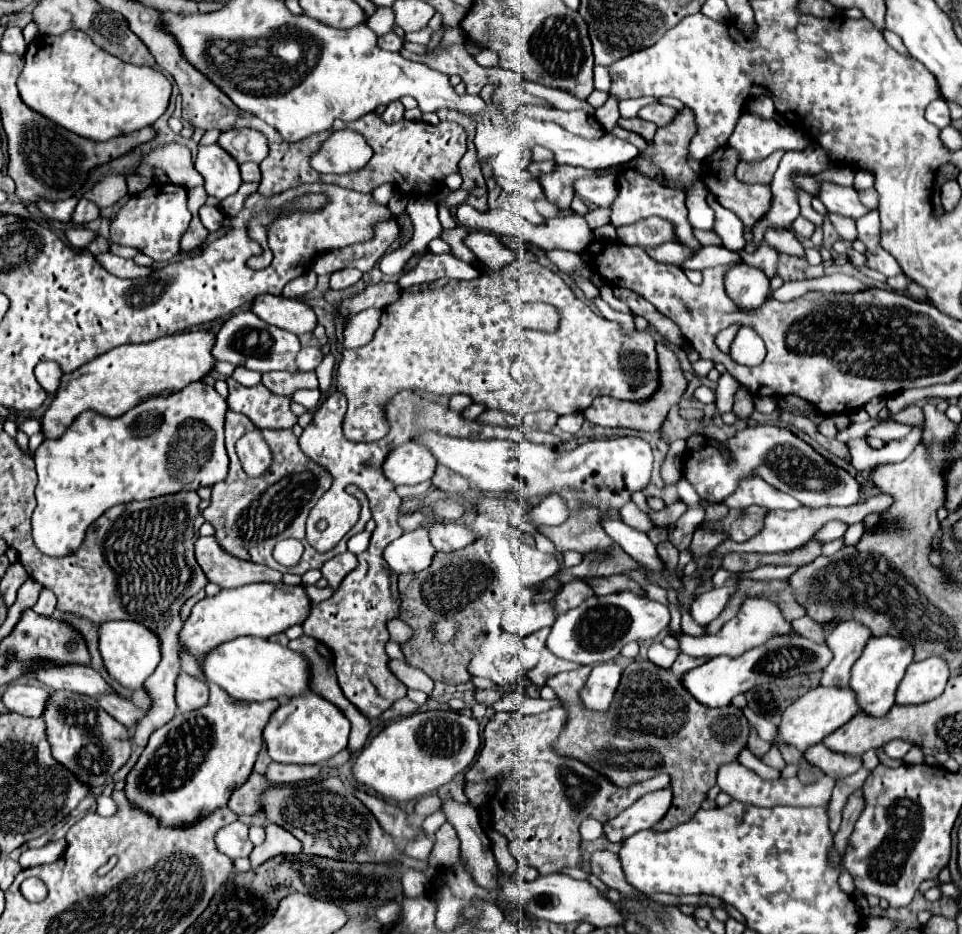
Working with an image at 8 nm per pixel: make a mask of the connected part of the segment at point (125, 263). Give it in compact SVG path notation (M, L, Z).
M103 253L97 257L101 261L101 265L111 271L113 275L121 277L121 279L139 279L139 277L149 277L153 275L153 267L139 267L133 263L133 259L121 259L113 253Z

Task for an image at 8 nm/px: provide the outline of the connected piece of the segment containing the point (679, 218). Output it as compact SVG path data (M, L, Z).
M627 169L619 175L619 199L615 199L613 207L611 207L611 223L615 227L621 225L631 225L639 219L657 215L669 223L675 225L675 237L679 243L691 243L691 247L701 247L699 241L693 237L693 227L687 221L687 207L685 207L685 193L683 191L673 191L669 187L663 187L661 183L657 183L655 179L635 171L635 169Z

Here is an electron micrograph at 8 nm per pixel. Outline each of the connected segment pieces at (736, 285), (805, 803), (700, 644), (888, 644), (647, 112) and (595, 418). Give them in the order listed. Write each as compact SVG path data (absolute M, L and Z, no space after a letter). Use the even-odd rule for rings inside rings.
M737 265L727 271L725 289L729 297L743 309L753 311L769 293L769 279L763 269L753 265Z
M731 763L719 769L717 775L717 785L721 787L721 791L729 793L733 799L743 801L747 805L757 805L757 807L775 807L775 805L797 805L797 807L817 807L817 805L825 805L831 799L831 791L835 785L835 779L831 777L823 777L813 785L803 785L797 777L789 777L789 779L775 779L775 781L767 781L761 779L757 773L753 773L751 769L743 767L741 763Z
M759 597L759 599L747 599L743 603L741 611L737 613L737 617L731 619L731 621L727 621L719 633L705 635L705 637L681 635L679 637L679 645L681 645L681 651L687 653L687 655L691 655L691 657L707 657L707 659L717 657L717 655L739 657L741 653L745 653L745 651L749 651L749 649L753 649L757 645L763 645L763 643L767 643L773 637L793 635L793 633L795 633L795 629L791 627L791 623L787 623L787 621L781 619L779 609L771 601Z
M889 635L871 637L857 663L851 667L851 679L849 679L849 687L855 693L859 711L869 717L883 717L895 705L897 685L903 679L905 669L911 661L913 661L911 645L905 643L903 639L895 639Z
M655 103L655 105L647 105L647 107L643 107L637 115L643 117L643 119L647 119L647 121L653 121L657 127L665 127L665 125L669 125L669 123L675 119L677 113L679 113L679 111L673 109L673 107Z
M658 342L655 348L657 361L659 361L659 387L657 387L657 391L645 403L627 403L627 401L619 401L613 397L597 397L591 403L591 407L583 411L585 419L589 419L595 425L603 425L603 427L629 427L629 429L637 429L637 431L661 429L669 409L679 403L679 399L687 387L687 381L683 377L683 371L679 367L675 353L663 342Z

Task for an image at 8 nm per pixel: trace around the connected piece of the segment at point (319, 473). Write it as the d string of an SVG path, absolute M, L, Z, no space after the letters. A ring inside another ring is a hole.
M233 411L227 413L225 445L227 445L227 453L231 459L229 475L223 483L217 483L213 487L211 505L203 511L205 521L215 527L215 539L223 547L223 551L237 557L237 559L251 561L251 563L263 563L263 565L269 565L271 569L277 569L281 573L295 573L295 575L303 575L309 569L321 569L321 565L325 561L347 551L349 537L365 529L365 523L371 519L367 495L363 491L359 491L355 485L347 487L347 493L355 495L361 501L361 519L358 519L335 549L331 549L329 553L317 553L305 539L305 519L307 519L309 511L315 507L317 499L331 487L333 479L331 479L329 471L325 471L323 467L319 467L317 463L313 463L311 459L307 459L303 455L303 451L299 449L297 437L293 435L291 429L259 429L271 449L271 455L273 455L271 467L267 469L267 473L263 473L259 477L249 477L247 473L237 473L235 443L239 437L243 437L249 431L255 431L255 427L249 427L249 417L245 417L241 413L233 413ZM287 537L299 539L305 547L303 559L299 561L297 567L283 567L271 555L275 543L281 539L287 539Z

